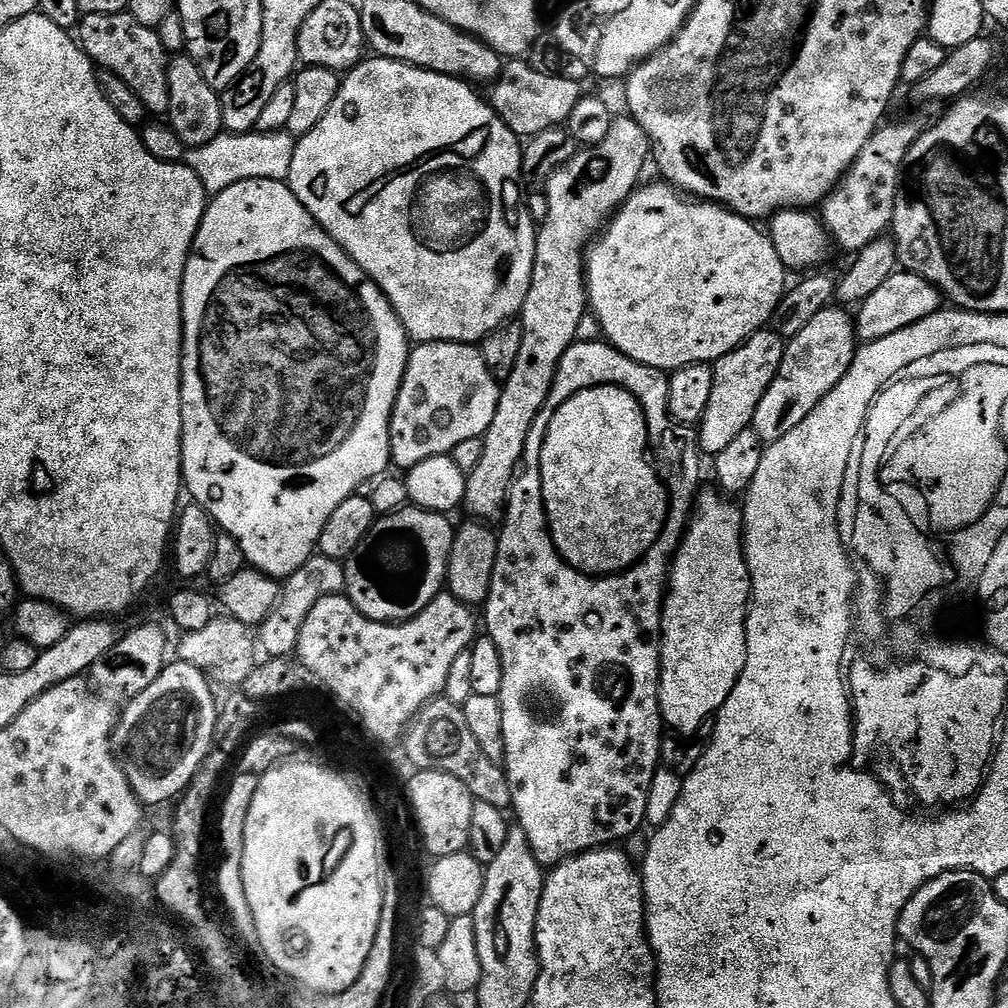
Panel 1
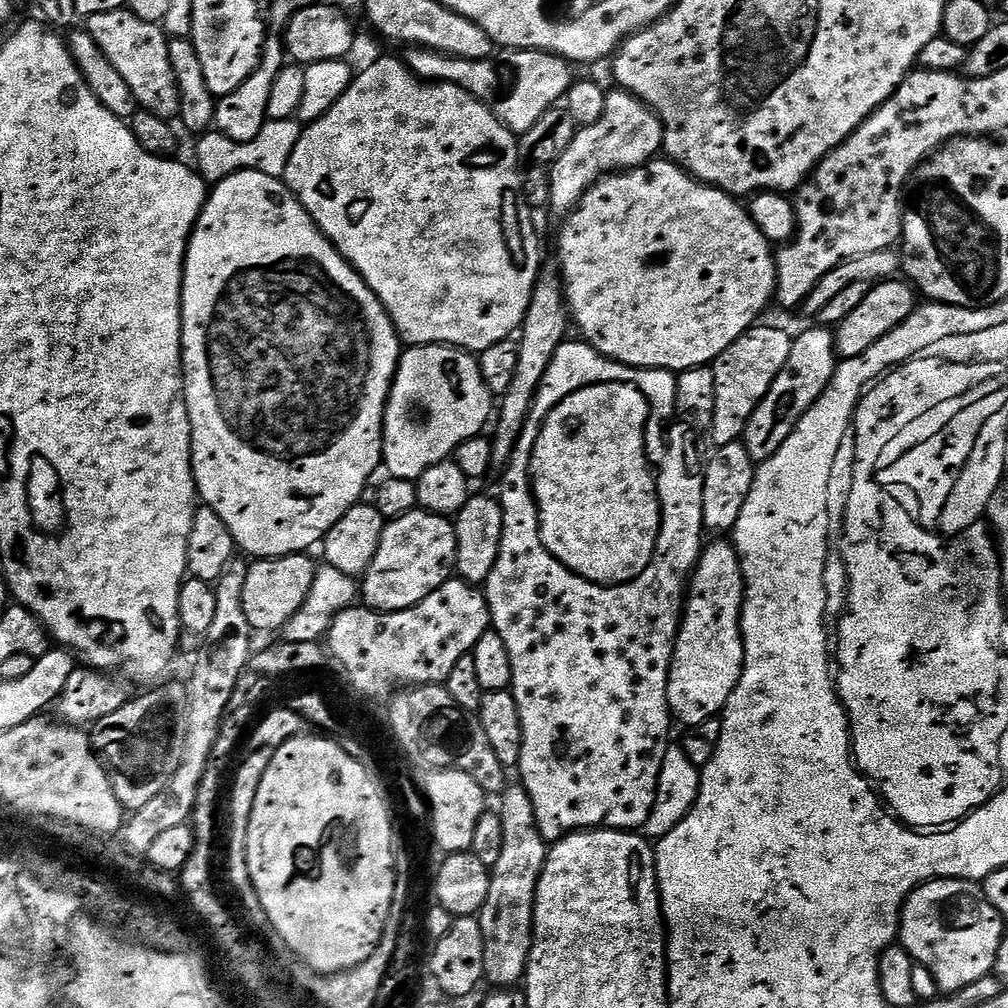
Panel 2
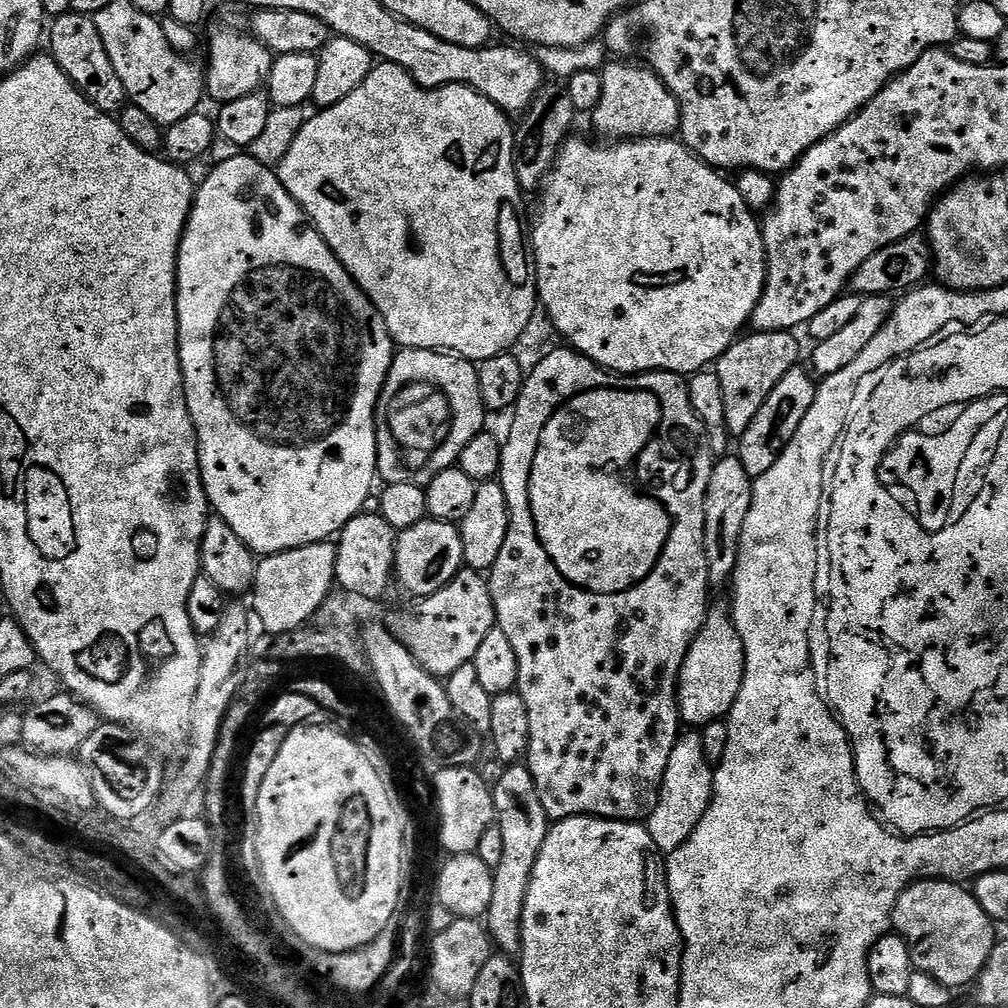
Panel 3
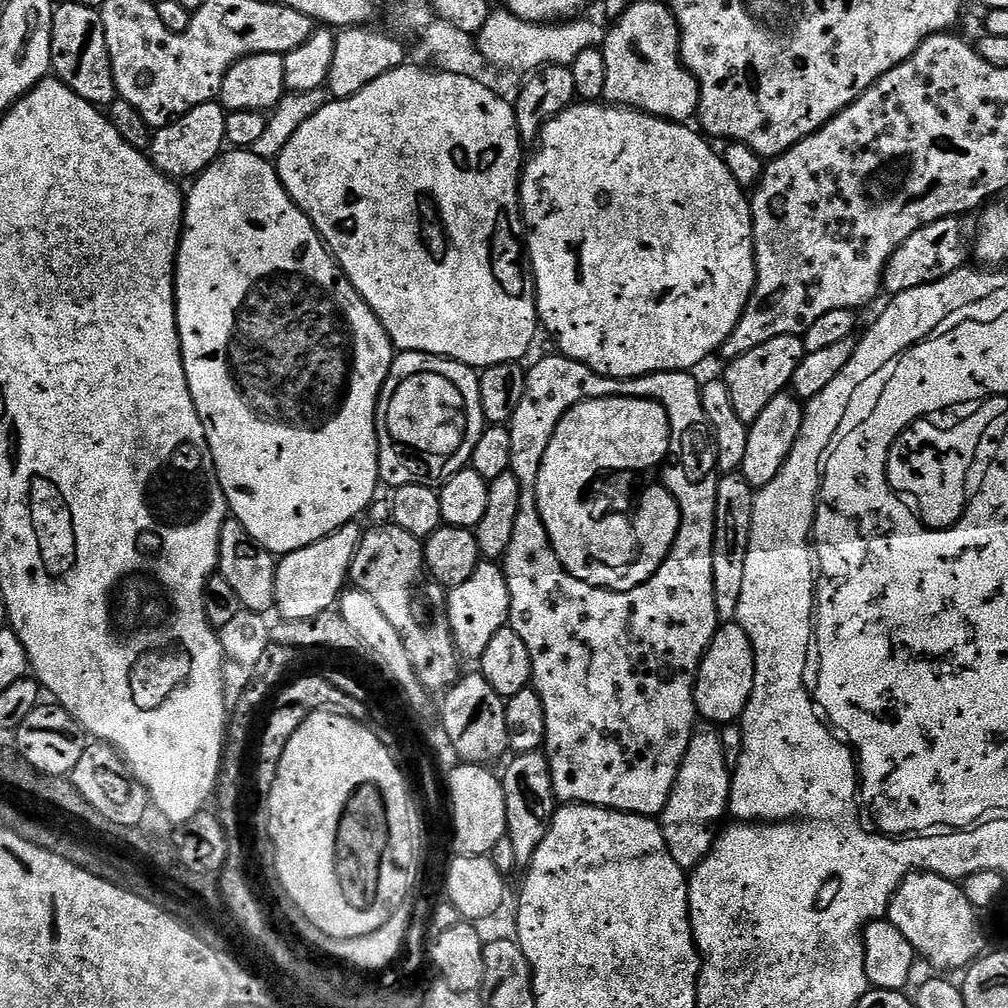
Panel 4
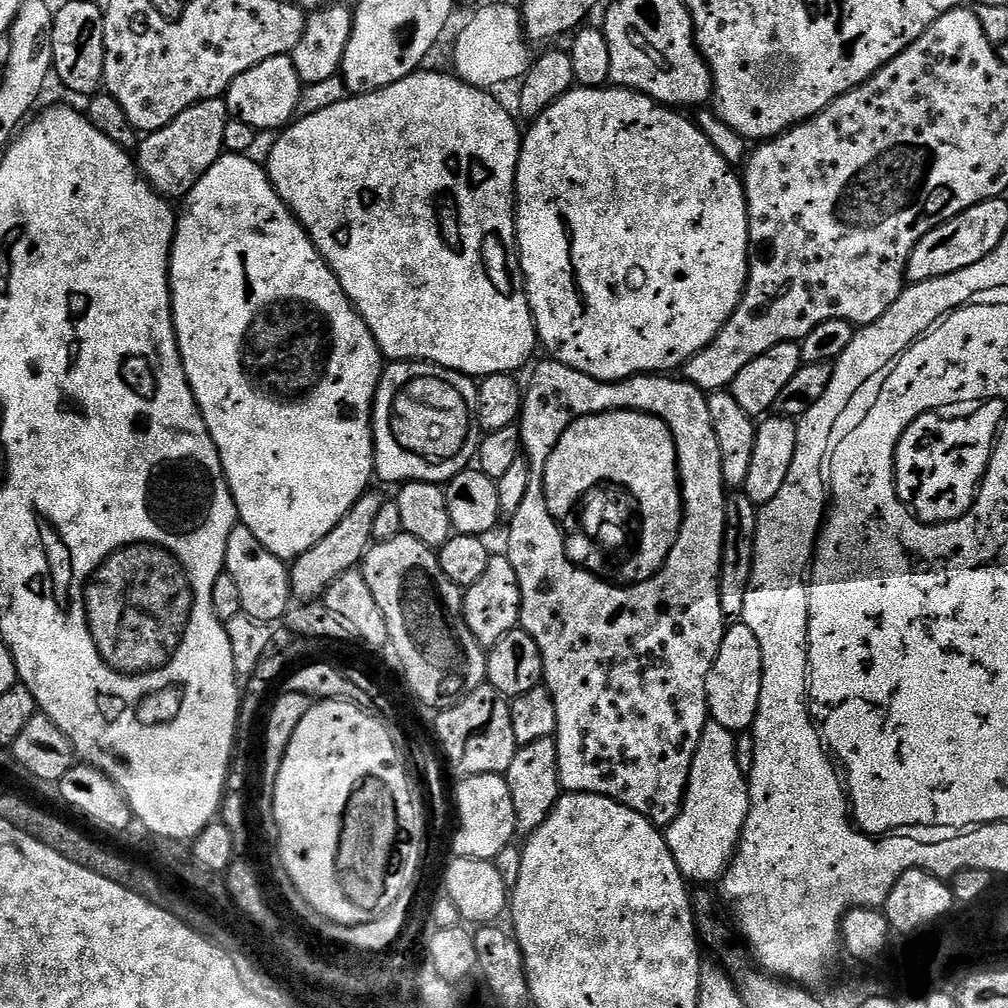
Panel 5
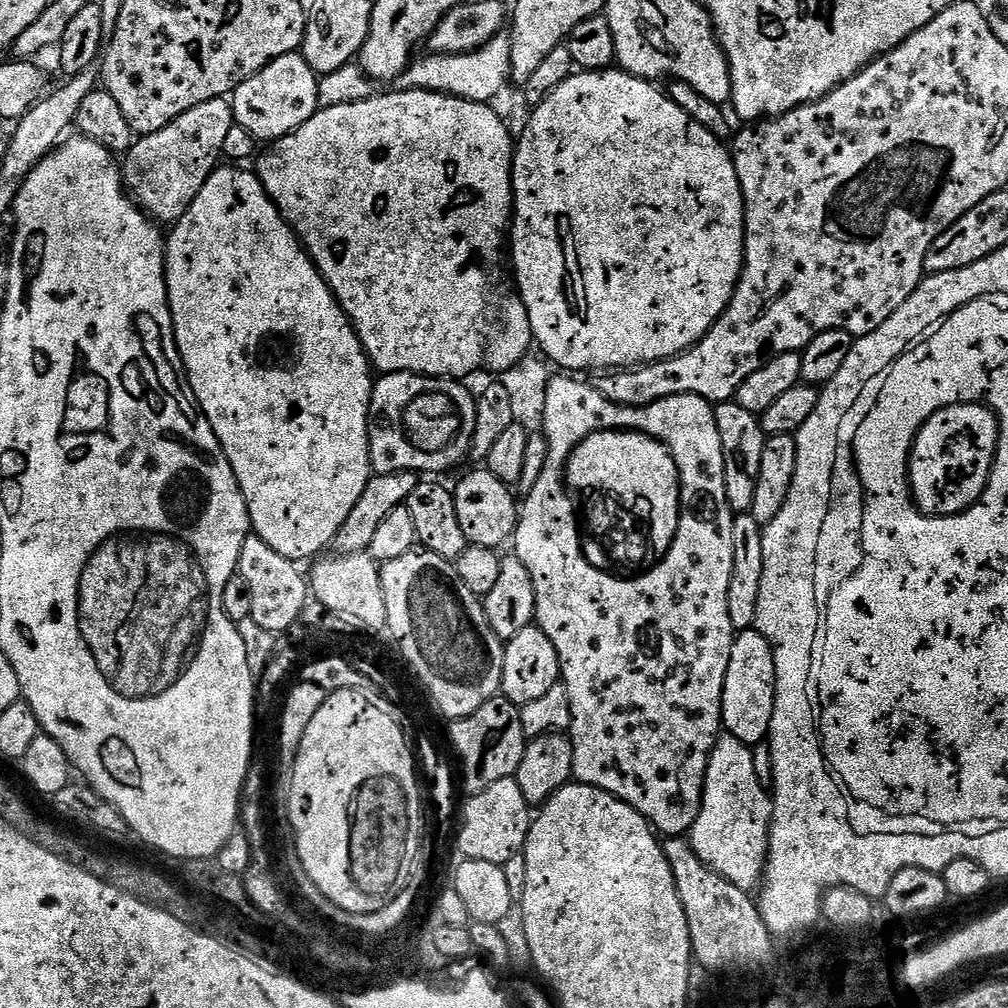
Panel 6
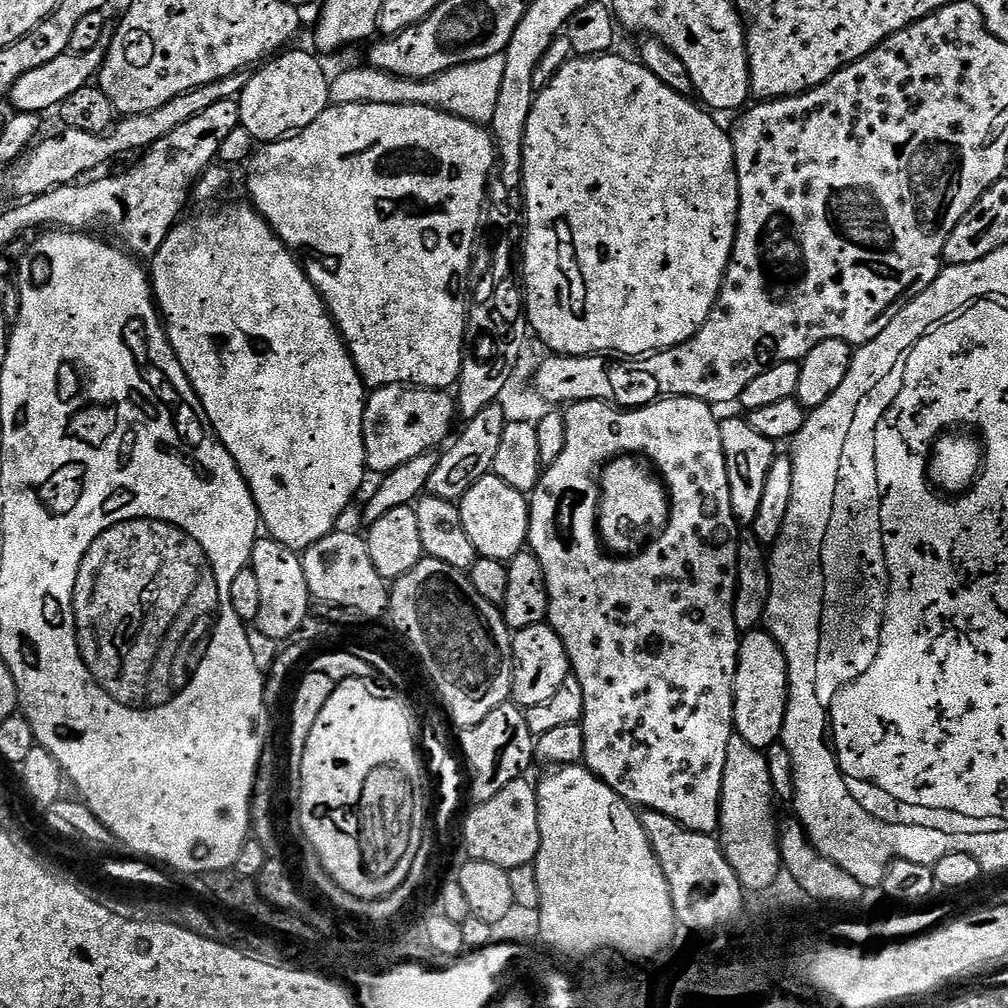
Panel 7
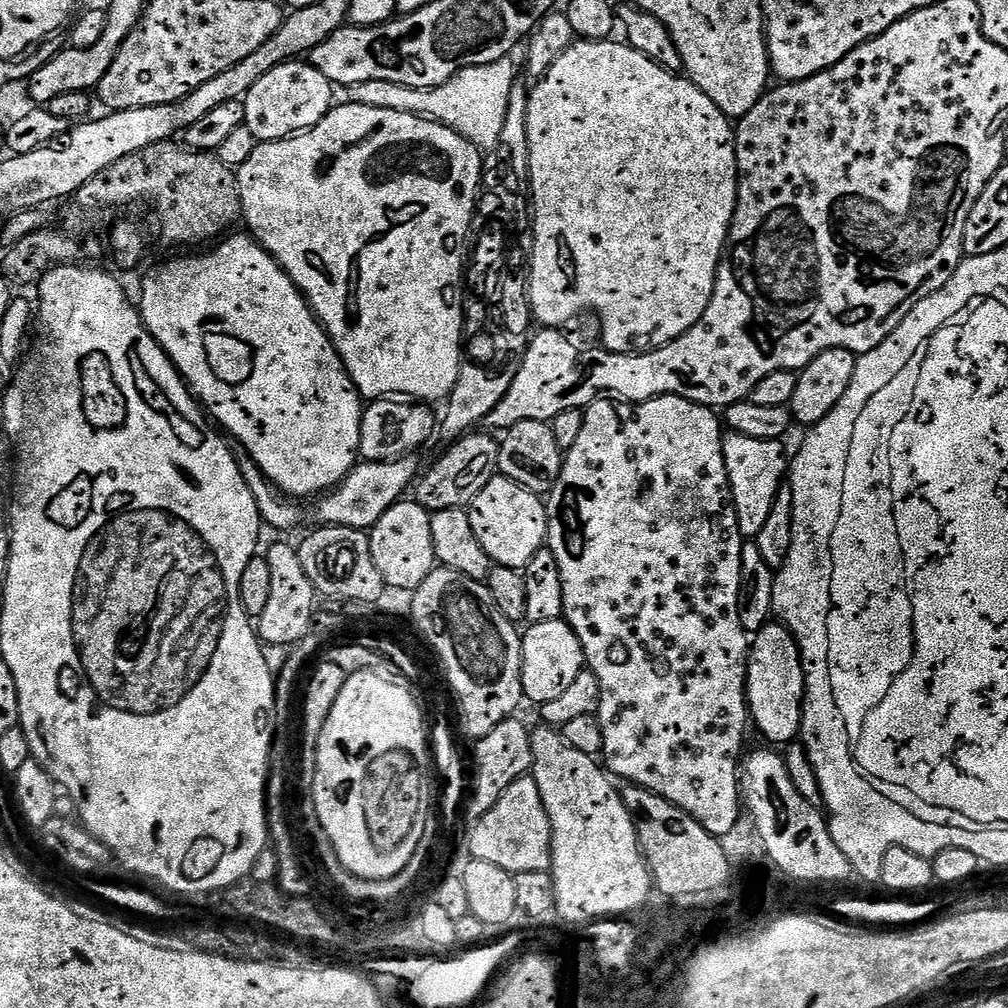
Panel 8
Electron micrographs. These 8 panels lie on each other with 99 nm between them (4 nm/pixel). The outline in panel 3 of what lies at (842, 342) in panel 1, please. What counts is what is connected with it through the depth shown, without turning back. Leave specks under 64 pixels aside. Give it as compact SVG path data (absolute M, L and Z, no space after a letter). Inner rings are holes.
M804 366L792 368L786 374L786 378L782 378L782 382L774 386L762 410L754 414L754 422L750 422L750 426L738 438L738 444L740 444L738 455L742 466L746 466L746 474L754 478L761 476L766 474L766 470L770 470L770 466L774 466L774 462L778 462L790 438L794 438L798 426L802 426L802 418L806 418L810 406L814 406L817 387L813 373Z

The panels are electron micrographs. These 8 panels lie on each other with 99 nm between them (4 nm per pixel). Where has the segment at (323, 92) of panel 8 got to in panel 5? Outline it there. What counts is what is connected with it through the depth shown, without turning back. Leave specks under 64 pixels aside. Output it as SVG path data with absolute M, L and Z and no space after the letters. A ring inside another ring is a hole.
M275 56L266 58L266 62L246 70L246 74L238 74L238 78L234 78L232 85L228 87L226 103L231 119L246 122L246 126L264 133L271 128L280 130L293 123L301 91L298 70L294 70L289 57Z

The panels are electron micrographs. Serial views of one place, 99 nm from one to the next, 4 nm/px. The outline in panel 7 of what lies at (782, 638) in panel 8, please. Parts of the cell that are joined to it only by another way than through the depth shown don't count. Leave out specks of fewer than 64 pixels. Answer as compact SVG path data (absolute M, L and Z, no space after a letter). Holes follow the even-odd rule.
M753 630L741 635L738 670L734 678L734 722L735 735L741 736L752 747L767 750L784 735L784 723L788 710L788 663L782 646L778 644L771 632Z

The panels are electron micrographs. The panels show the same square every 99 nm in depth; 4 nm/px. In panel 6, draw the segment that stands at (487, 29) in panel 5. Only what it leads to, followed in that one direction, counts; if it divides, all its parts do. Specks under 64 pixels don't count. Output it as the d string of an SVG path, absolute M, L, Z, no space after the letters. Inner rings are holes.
M507 34L495 36L486 46L473 52L462 54L428 54L425 60L417 59L408 65L408 69L399 78L399 87L403 90L430 90L445 92L447 96L457 96L463 100L473 100L479 104L495 101L495 96L509 83L510 38Z

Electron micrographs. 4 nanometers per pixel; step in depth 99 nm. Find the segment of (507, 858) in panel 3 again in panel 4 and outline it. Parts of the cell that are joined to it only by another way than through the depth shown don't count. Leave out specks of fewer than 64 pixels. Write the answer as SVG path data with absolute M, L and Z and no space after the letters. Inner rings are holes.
M543 751L521 752L511 757L508 769L502 772L502 783L506 794L506 839L514 846L517 865L527 866L532 855L546 838L553 812L558 807L556 796L552 792L552 779L547 755Z

